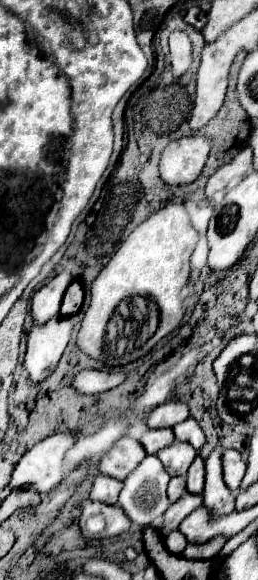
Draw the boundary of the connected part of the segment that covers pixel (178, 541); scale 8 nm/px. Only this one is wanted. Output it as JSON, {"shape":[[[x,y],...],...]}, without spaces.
{"shape":[[[172,531],[172,533],[168,533],[166,539],[164,539],[164,543],[166,543],[166,549],[168,549],[170,553],[174,553],[174,555],[180,555],[180,553],[184,551],[184,547],[188,545],[186,539],[180,535],[180,531]]]}

